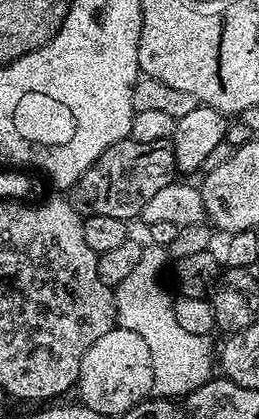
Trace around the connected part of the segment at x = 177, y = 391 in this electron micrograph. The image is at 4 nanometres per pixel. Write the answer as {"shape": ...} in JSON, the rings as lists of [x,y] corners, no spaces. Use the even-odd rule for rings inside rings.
{"shape":[[[153,243],[143,247],[136,270],[132,270],[132,274],[118,284],[114,294],[114,311],[117,323],[140,334],[151,351],[153,395],[158,398],[185,398],[200,386],[210,383],[210,371],[216,368],[216,364],[210,361],[211,341],[204,336],[188,334],[188,330],[176,322],[174,300],[162,285],[166,260],[168,252],[165,247]]]}

